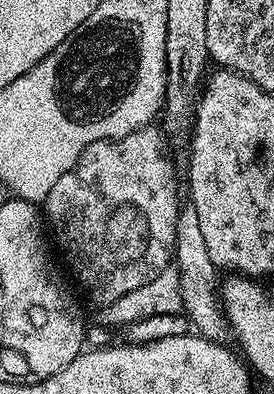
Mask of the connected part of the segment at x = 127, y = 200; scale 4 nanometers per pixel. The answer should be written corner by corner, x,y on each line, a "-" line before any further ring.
156,126
139,128
121,140
99,140
86,146
75,166
54,182
54,190
50,190
42,208
51,239
54,244
56,239
73,278
84,287
93,305
114,303
124,294
158,279
173,263
176,223
182,205
176,193
176,168
171,158
164,156
164,136

